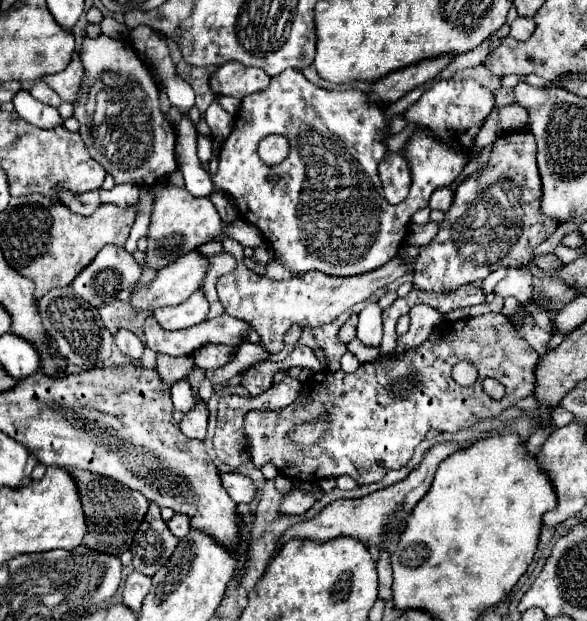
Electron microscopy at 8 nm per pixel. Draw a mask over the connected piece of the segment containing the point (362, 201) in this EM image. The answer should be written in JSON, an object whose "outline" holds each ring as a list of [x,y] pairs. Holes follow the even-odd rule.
{"outline":[[[288,68],[288,70],[280,72],[278,76],[274,76],[274,78],[270,80],[270,86],[268,86],[268,88],[264,88],[264,90],[260,90],[260,92],[254,92],[254,94],[250,94],[250,96],[246,96],[246,98],[242,100],[240,112],[238,112],[238,116],[236,116],[236,126],[234,126],[232,134],[228,136],[228,140],[226,140],[224,146],[222,146],[222,152],[220,152],[220,156],[218,156],[218,158],[220,158],[218,174],[212,176],[212,182],[214,182],[214,186],[216,186],[218,190],[222,190],[224,194],[232,196],[232,200],[234,200],[234,204],[236,204],[240,216],[242,216],[246,222],[254,224],[254,226],[262,232],[264,240],[268,240],[268,244],[272,246],[276,260],[278,260],[280,264],[284,264],[292,274],[304,274],[304,272],[310,272],[310,270],[318,270],[318,272],[324,272],[324,274],[328,274],[328,276],[356,276],[356,274],[364,274],[364,272],[370,272],[370,270],[376,270],[376,268],[384,266],[388,260],[392,260],[392,258],[398,254],[398,250],[400,250],[400,246],[402,246],[402,242],[404,242],[404,236],[406,236],[406,228],[410,226],[412,214],[428,204],[430,194],[432,194],[436,188],[450,186],[450,184],[456,180],[456,176],[462,172],[462,168],[466,166],[466,162],[468,162],[468,156],[466,156],[466,154],[456,152],[456,150],[448,148],[446,144],[440,144],[440,140],[436,140],[428,130],[416,130],[416,134],[406,142],[406,152],[404,152],[406,158],[408,158],[408,162],[410,162],[412,176],[414,176],[412,188],[410,188],[408,198],[406,198],[404,202],[400,202],[400,204],[394,206],[394,204],[388,204],[388,200],[382,196],[382,186],[380,186],[378,172],[376,172],[376,166],[378,166],[382,154],[386,152],[386,144],[382,142],[384,136],[386,136],[384,112],[382,112],[382,108],[376,108],[376,104],[368,104],[368,94],[364,94],[364,92],[360,92],[360,90],[322,90],[322,88],[314,86],[312,82],[308,82],[308,80],[302,76],[300,70]],[[270,134],[286,136],[288,142],[290,142],[290,152],[288,152],[286,160],[282,160],[282,162],[276,164],[276,166],[264,164],[264,162],[260,160],[260,156],[258,156],[258,144],[260,144],[260,140],[266,138],[266,136],[270,136]],[[272,174],[278,176],[276,182],[270,182],[270,176],[272,176]]]}

